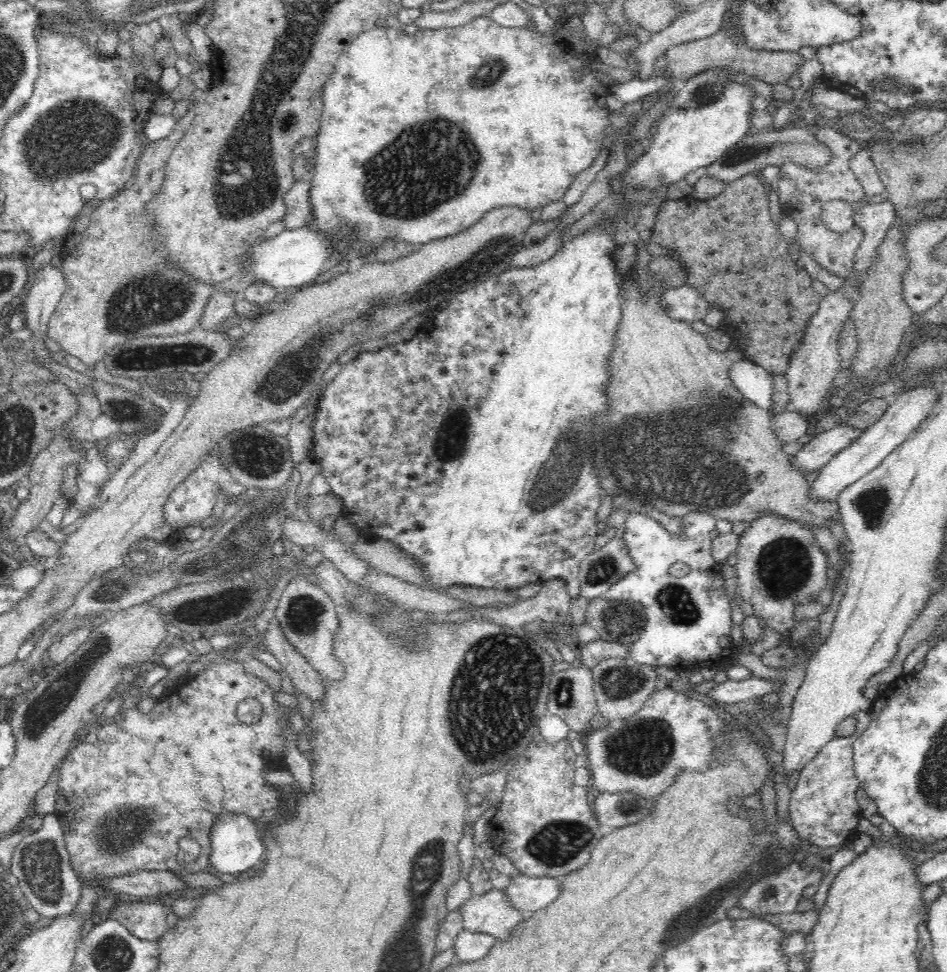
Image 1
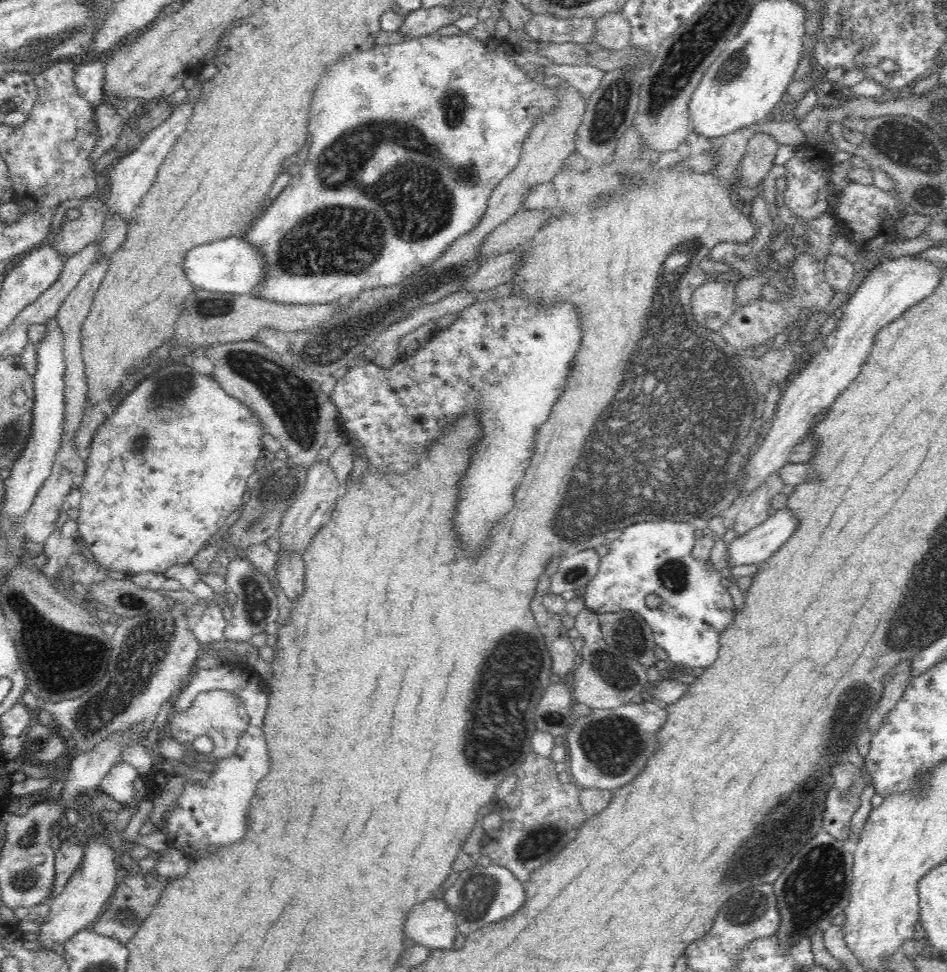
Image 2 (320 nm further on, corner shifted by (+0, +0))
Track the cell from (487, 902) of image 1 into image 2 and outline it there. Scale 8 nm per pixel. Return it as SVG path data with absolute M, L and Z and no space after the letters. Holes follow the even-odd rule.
M442 899L416 904L406 918L404 934L416 945L434 949L452 949L458 929L456 915Z

